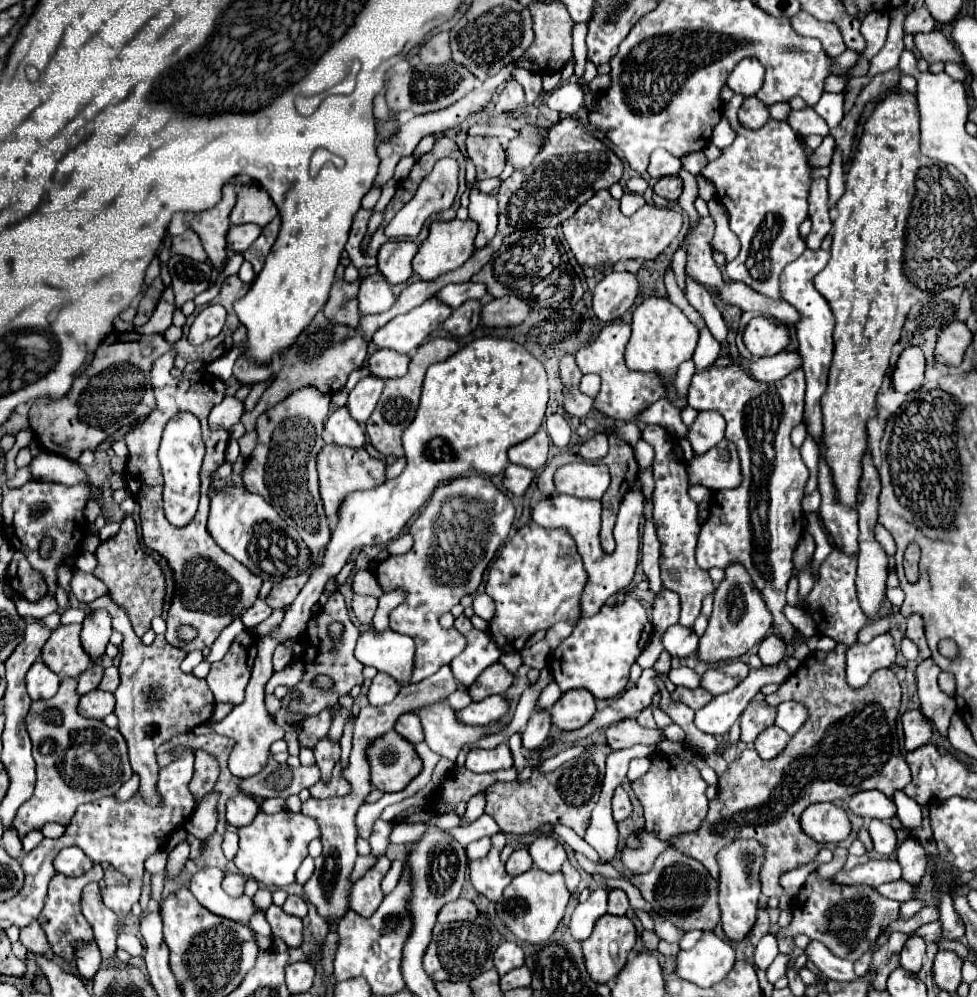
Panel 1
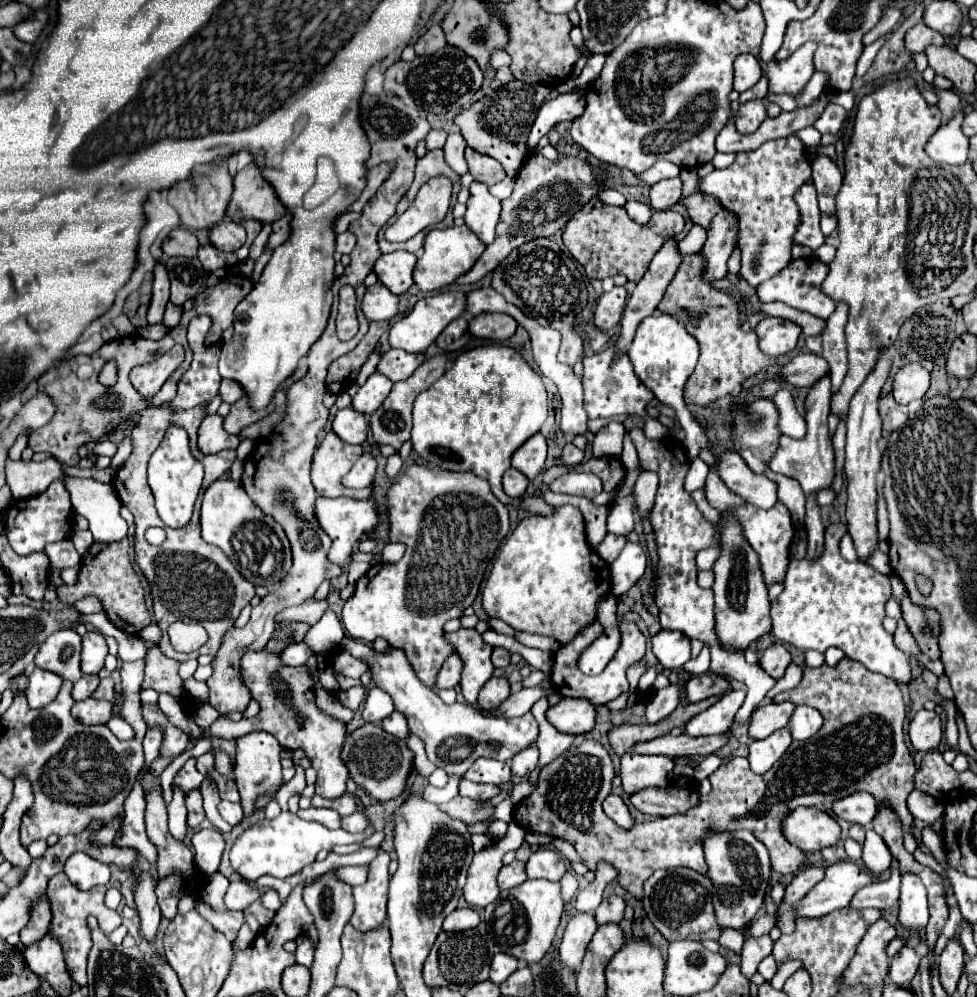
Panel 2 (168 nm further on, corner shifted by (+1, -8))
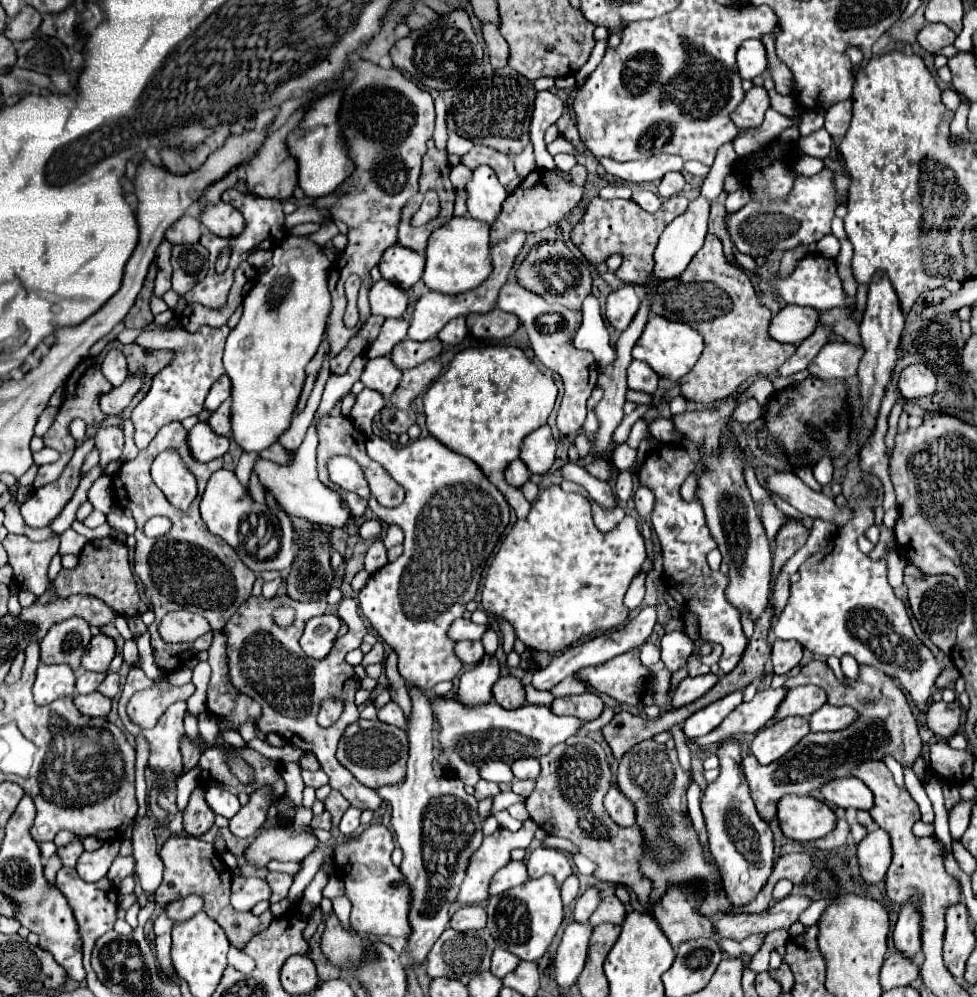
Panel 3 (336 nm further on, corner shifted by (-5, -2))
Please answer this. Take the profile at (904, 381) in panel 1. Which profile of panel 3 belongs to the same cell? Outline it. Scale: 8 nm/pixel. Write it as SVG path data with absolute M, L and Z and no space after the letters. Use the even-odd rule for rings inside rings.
M907 365L899 375L899 391L905 399L919 399L935 393L935 375L925 365Z

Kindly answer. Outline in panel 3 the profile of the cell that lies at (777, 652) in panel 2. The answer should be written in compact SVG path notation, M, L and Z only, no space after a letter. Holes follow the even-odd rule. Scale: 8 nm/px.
M777 639L771 649L771 659L773 659L773 671L777 675L789 673L795 665L799 665L803 657L803 647L797 641L781 641Z

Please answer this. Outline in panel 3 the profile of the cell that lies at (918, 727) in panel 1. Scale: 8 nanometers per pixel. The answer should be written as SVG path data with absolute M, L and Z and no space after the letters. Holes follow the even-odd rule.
M933 703L927 713L927 727L933 731L933 735L939 737L951 737L957 733L959 723L961 723L961 705L955 703Z

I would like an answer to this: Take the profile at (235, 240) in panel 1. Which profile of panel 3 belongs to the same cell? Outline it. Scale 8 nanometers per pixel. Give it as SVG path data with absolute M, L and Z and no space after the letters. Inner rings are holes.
M219 201L217 205L205 205L201 213L205 229L217 237L237 237L245 229L243 215L229 203Z

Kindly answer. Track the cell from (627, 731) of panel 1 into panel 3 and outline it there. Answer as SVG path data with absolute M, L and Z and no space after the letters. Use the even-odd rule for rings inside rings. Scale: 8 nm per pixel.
M785 689L759 691L753 701L741 703L711 733L697 737L697 739L689 739L689 741L695 743L697 747L709 747L709 745L723 743L731 737L741 737L745 733L757 733L759 729L763 729L773 719L773 713L775 713L777 705L783 701L785 693L787 693Z

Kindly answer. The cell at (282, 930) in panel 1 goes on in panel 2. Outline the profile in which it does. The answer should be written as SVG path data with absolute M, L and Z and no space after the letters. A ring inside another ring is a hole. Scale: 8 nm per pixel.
M301 935L295 943L297 943L297 951L295 951L297 963L301 963L305 967L311 967L313 965L313 953L315 953L314 943L307 935Z

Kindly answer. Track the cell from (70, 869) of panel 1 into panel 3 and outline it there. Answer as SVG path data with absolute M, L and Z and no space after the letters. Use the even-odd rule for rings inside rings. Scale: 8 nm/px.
M109 839L103 843L97 851L83 851L83 855L77 861L77 873L87 883L95 883L103 879L113 863L113 859L119 855L121 839Z

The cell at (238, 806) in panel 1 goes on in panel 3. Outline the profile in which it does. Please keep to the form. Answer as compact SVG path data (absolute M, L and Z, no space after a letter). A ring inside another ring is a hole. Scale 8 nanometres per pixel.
M209 787L207 793L205 793L205 799L217 815L223 815L227 819L231 819L241 809L237 795L231 795L229 791L223 791L219 787Z

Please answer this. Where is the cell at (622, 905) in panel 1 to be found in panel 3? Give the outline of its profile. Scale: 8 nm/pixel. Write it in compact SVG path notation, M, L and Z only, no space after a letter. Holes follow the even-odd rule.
M609 895L609 897L603 897L599 907L593 911L589 923L595 927L595 925L601 925L601 923L615 923L615 925L621 925L623 919L625 919L627 911L625 911L625 905L615 897L615 895Z

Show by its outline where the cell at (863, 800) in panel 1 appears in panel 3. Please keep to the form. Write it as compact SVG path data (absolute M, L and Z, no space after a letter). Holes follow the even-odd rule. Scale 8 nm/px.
M847 777L847 779L835 779L831 783L827 783L825 787L821 787L823 797L843 809L863 809L869 811L873 807L873 793L871 789L867 789L867 785L863 781L859 781L857 777Z

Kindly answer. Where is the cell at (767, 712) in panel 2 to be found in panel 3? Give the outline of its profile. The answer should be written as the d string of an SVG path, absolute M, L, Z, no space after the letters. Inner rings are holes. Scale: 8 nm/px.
M805 685L805 687L795 687L787 693L783 703L777 707L773 721L781 721L791 715L799 717L809 717L815 709L819 709L827 701L825 691L815 685Z

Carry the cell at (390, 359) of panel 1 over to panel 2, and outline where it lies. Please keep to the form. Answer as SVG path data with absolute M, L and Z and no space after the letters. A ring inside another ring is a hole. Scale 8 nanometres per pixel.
M389 349L381 357L377 371L395 383L395 381L407 379L423 361L425 361L423 353L405 353L401 349Z

